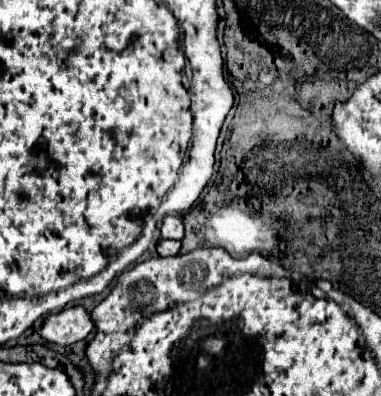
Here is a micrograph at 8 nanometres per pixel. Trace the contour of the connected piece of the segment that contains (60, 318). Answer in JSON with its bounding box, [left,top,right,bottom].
[41,306,95,346]

